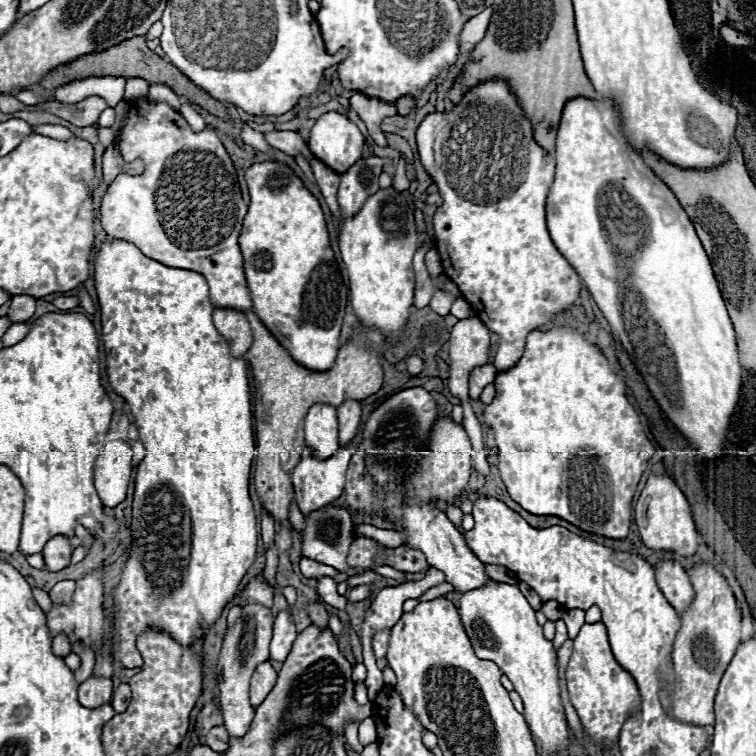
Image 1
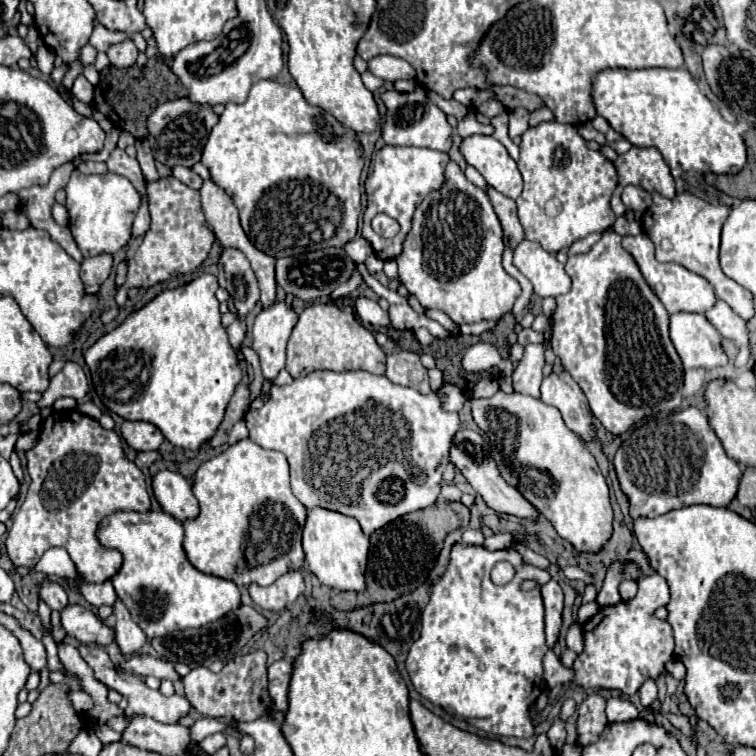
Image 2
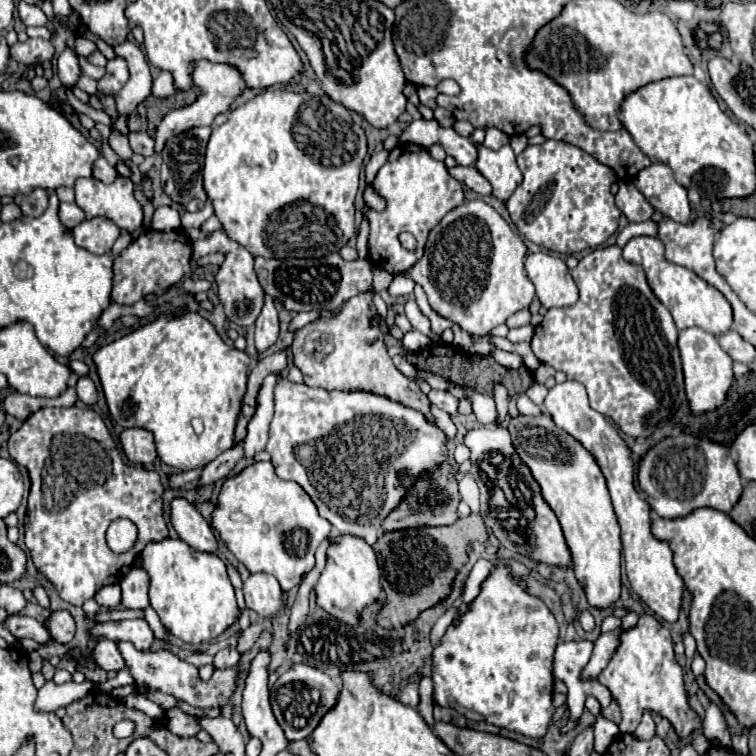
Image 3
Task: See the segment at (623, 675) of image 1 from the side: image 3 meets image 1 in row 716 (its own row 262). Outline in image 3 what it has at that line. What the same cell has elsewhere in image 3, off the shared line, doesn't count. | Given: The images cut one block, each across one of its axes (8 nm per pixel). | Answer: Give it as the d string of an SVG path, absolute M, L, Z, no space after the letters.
M608 246L584 256L578 266L570 272L578 290L580 300L570 308L550 308L544 320L534 328L532 350L542 364L552 366L586 386L590 406L600 414L612 418L616 426L632 436L650 436L654 430L666 426L670 416L686 400L684 378L680 366L680 354L676 346L678 330L674 328L672 314L652 294L644 268L630 264L622 258L622 248Z

